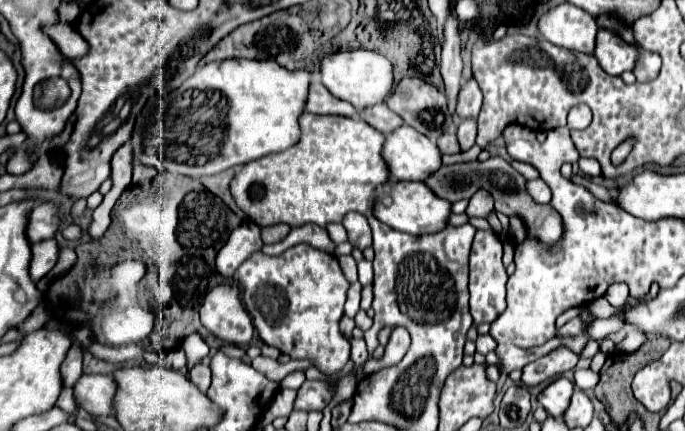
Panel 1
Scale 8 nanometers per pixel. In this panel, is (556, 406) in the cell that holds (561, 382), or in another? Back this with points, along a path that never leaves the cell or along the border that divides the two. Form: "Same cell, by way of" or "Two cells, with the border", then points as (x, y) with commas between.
Same cell, by way of (554, 399)

